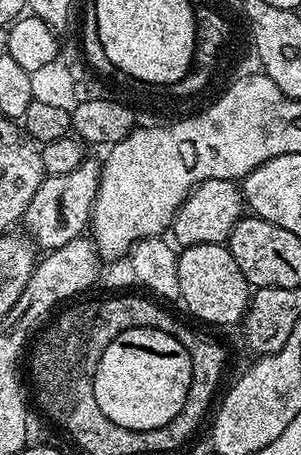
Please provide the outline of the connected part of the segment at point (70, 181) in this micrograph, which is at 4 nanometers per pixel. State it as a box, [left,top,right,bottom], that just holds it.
[22,158,100,249]

